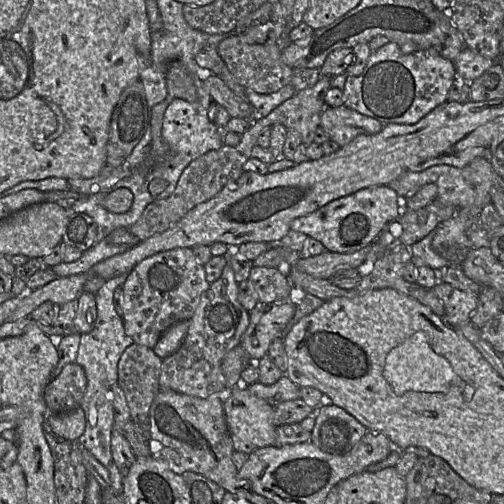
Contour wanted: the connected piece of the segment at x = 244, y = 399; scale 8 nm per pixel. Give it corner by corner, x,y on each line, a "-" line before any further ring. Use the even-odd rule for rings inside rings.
239,384
229,389
223,395
223,405
234,450
249,455
259,448
274,446
276,427
273,424
274,407
265,400
254,396
247,387
248,385

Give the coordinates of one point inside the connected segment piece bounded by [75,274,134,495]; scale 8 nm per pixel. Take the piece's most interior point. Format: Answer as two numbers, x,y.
99,352

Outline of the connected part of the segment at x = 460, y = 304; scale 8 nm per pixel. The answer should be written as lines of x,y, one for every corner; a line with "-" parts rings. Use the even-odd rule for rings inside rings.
441,280
431,290
444,305
445,315
442,319
445,323
458,327
470,321
477,307
478,295
454,288

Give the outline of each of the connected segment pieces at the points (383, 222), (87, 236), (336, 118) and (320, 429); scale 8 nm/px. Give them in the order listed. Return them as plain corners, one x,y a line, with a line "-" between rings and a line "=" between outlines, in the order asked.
388,185
372,186
331,201
311,214
296,218
291,222
290,229
320,241
325,249
331,252
352,253
370,245
391,221
399,218
407,210
409,209
403,206
403,196
399,196
=
71,213
68,216
62,242
84,252
94,245
96,235
97,226
91,217
84,213
=
344,105
326,106
321,114
320,126
340,147
347,145
359,135
377,134
384,127
378,120
=
324,402
316,408
310,442
325,453
341,456
367,432
366,427
344,409

